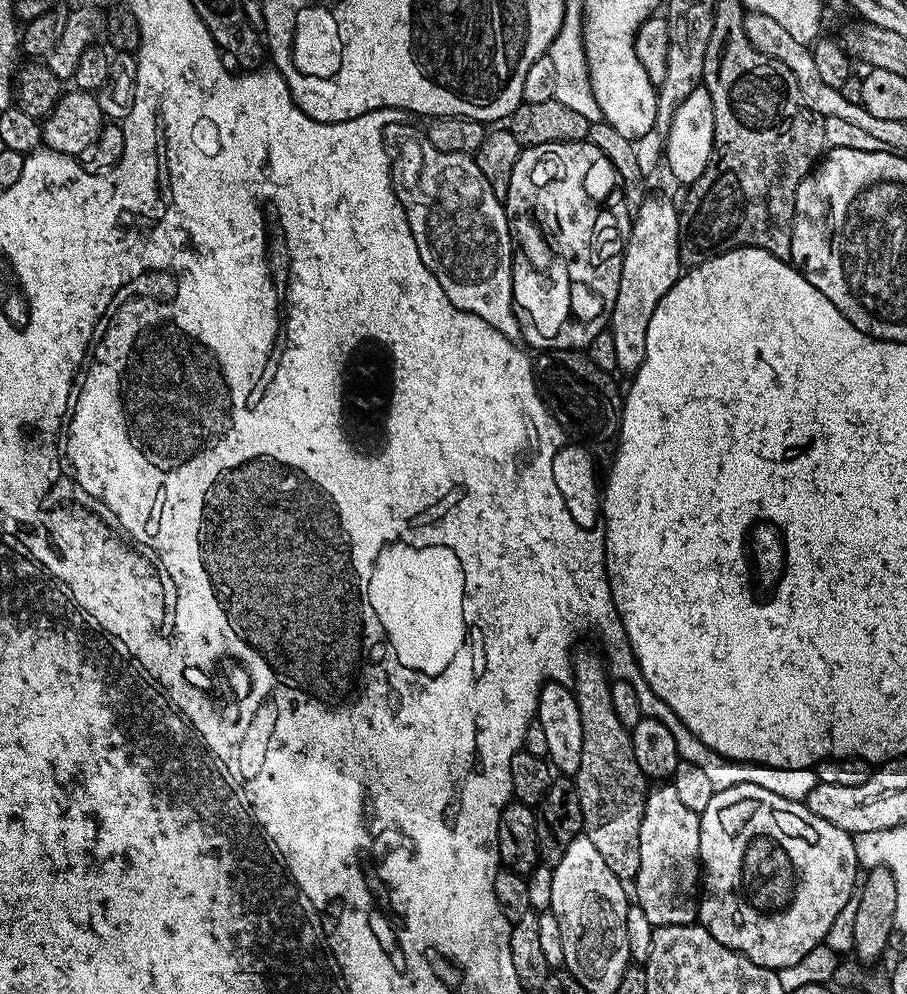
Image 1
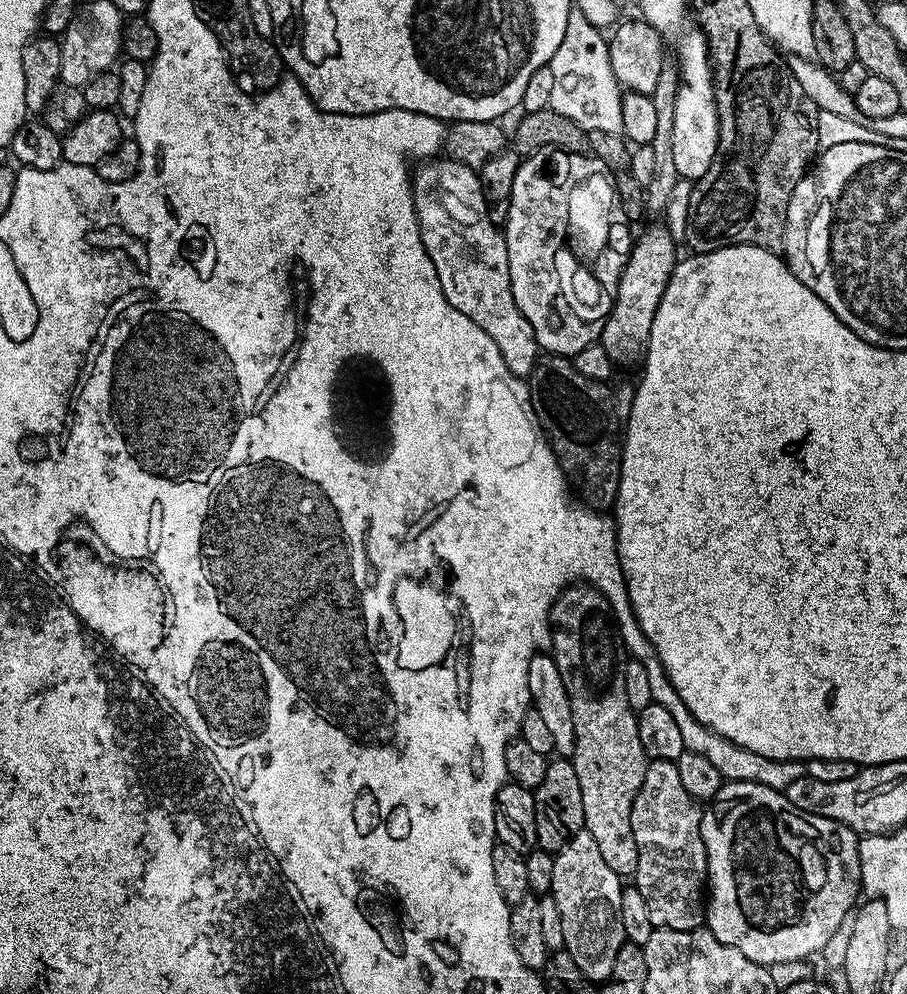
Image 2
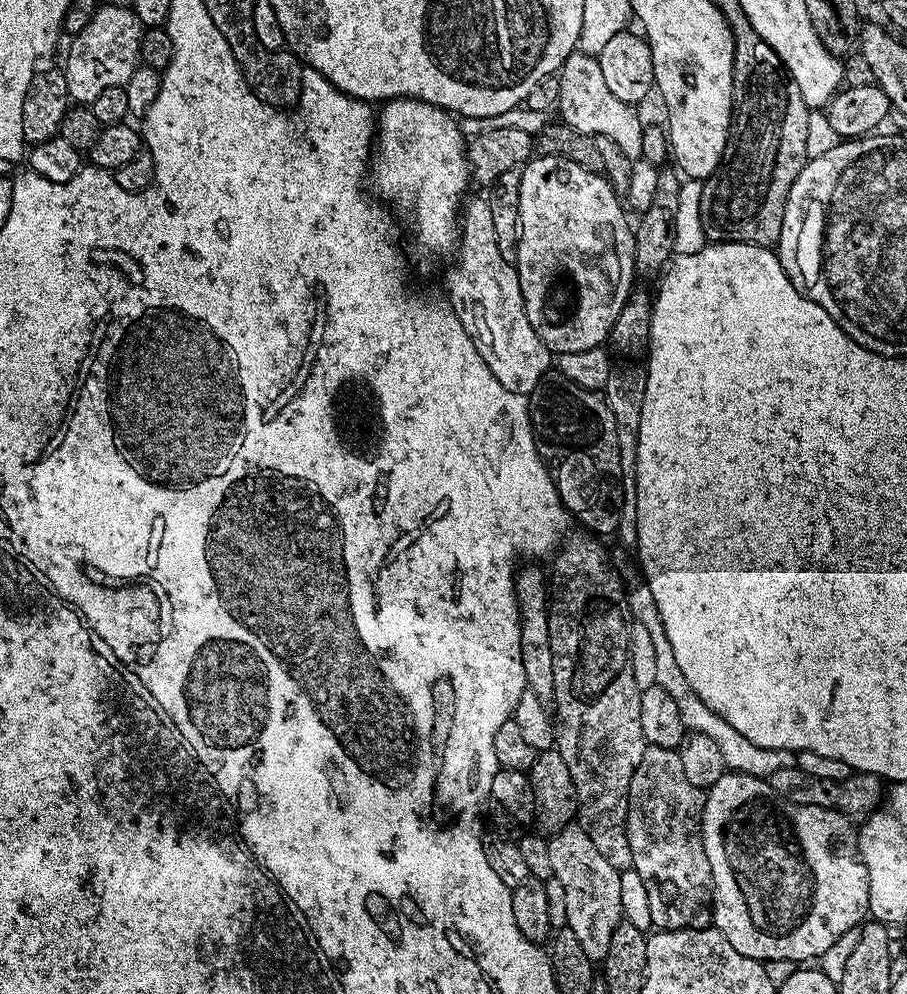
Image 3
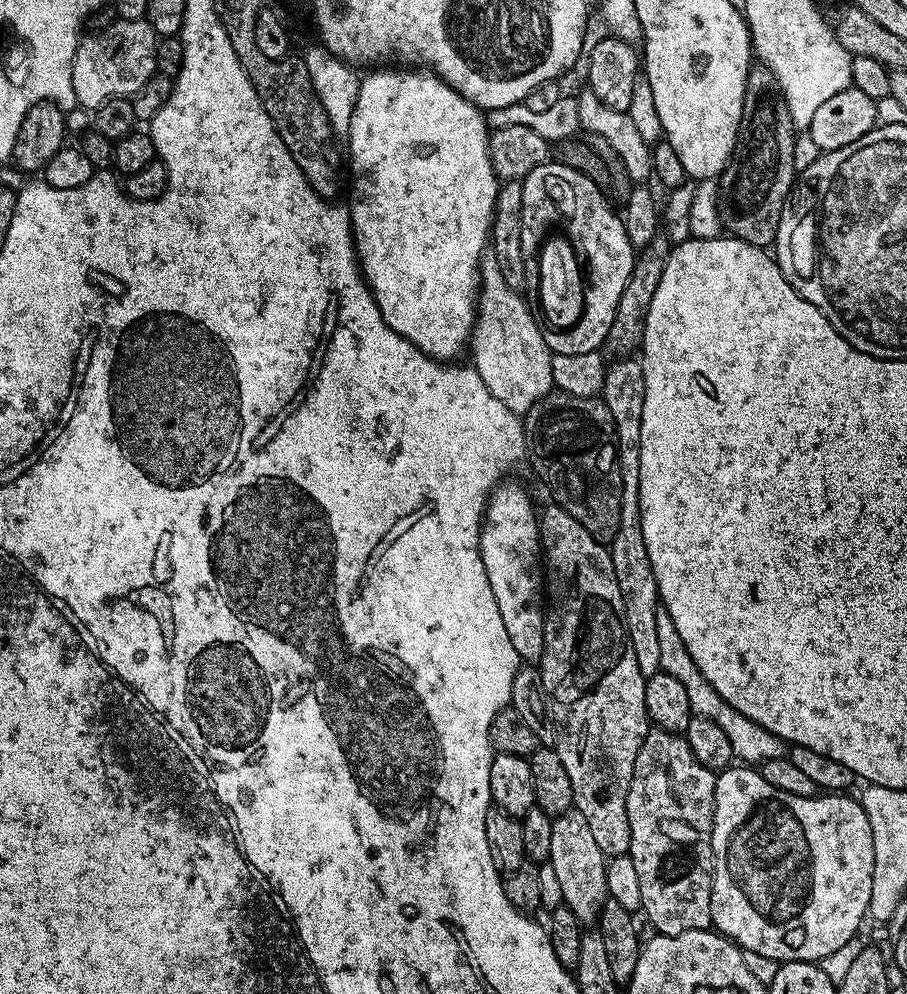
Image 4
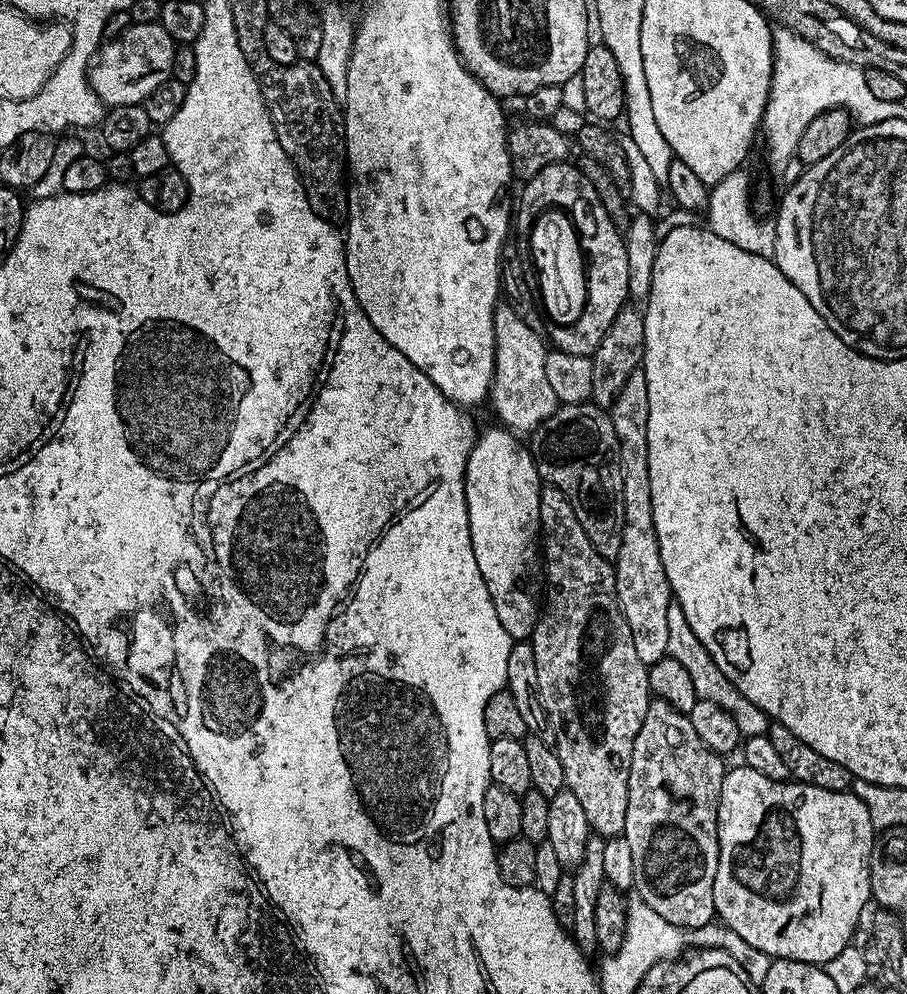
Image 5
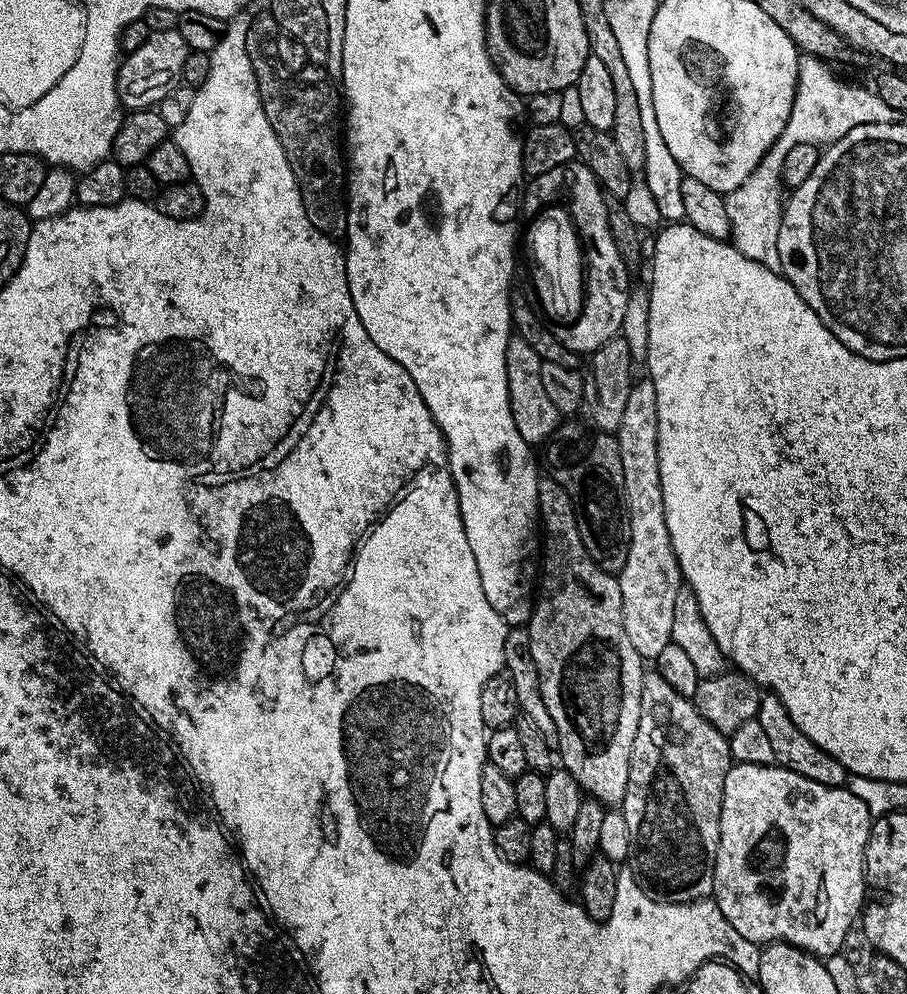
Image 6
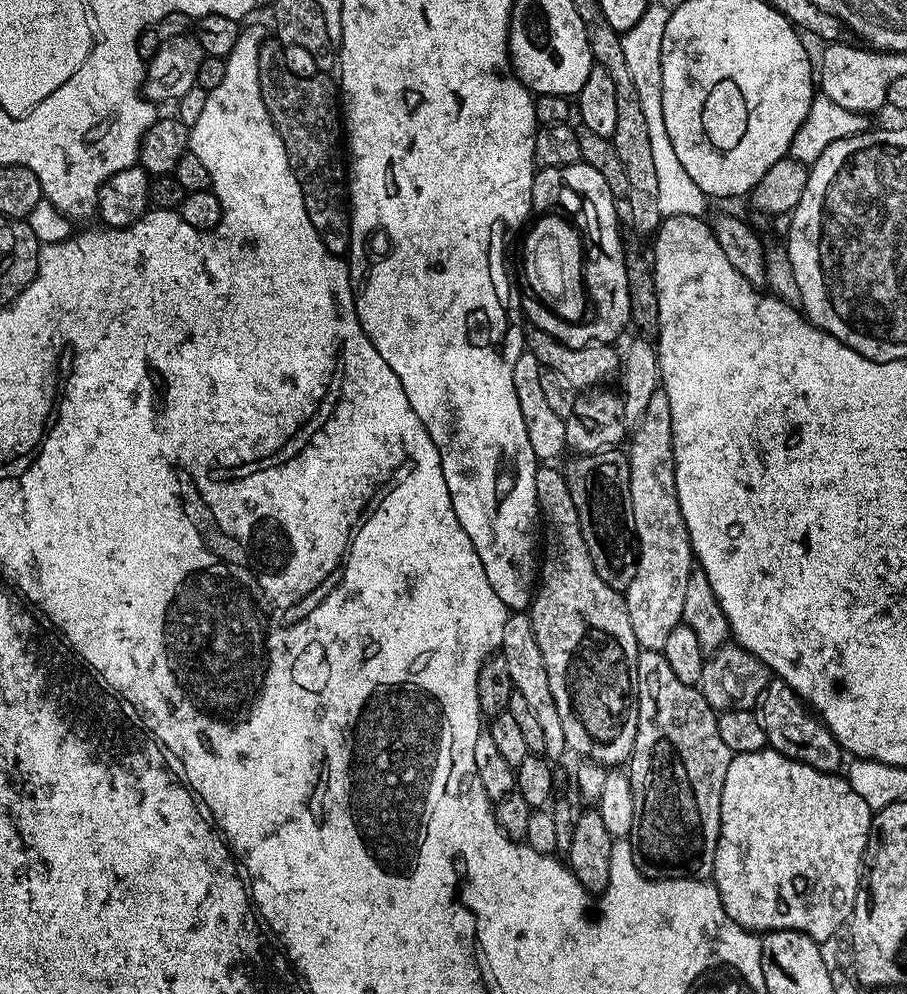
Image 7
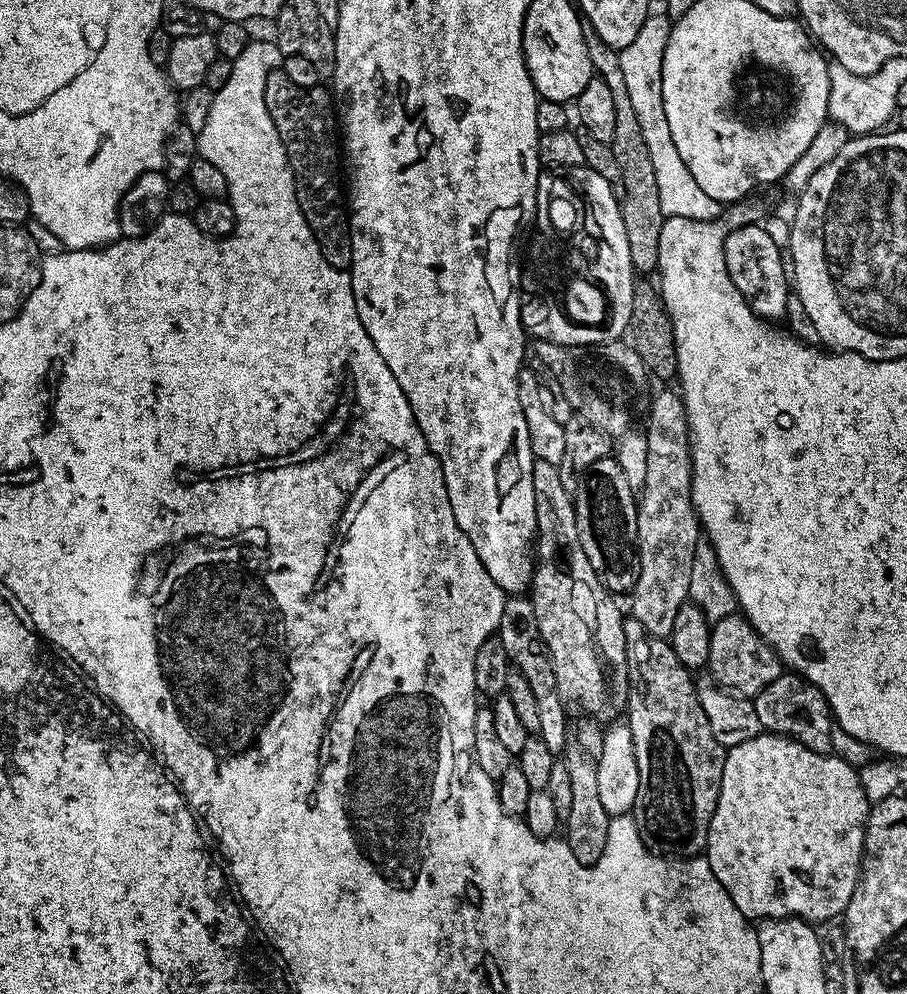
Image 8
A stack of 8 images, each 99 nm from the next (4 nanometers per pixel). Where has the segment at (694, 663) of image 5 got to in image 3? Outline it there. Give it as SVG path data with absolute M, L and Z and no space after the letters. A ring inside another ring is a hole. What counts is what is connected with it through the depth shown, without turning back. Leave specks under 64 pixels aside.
M629 591L627 593L628 606L635 623L642 625L649 632L650 638L654 638L656 684L662 690L666 690L666 694L670 694L670 698L674 698L674 702L678 702L678 710L682 714L685 729L688 732L706 734L706 738L712 739L718 745L718 750L722 750L722 758L727 771L741 772L743 776L757 776L760 780L767 780L770 774L775 774L778 770L790 770L796 767L797 753L790 750L770 750L762 746L754 746L754 742L750 742L750 738L745 738L739 730L734 730L734 726L730 726L730 722L726 722L726 718L722 718L722 714L714 714L714 710L710 710L710 706L706 706L706 702L702 702L702 698L698 698L698 694L694 692L690 682L686 682L685 675L678 667L678 661L674 658L674 650L670 647L670 640L666 638L666 632L658 618L651 596L643 591L640 592Z

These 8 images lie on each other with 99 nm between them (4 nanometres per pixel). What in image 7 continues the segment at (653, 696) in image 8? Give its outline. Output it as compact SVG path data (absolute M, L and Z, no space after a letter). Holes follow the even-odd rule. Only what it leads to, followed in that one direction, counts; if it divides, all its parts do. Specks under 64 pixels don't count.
M655 648L643 649L638 654L638 662L636 663L636 705L638 706L638 726L634 734L632 757L628 759L626 765L628 781L634 790L634 826L630 837L634 862L638 866L640 873L650 880L677 880L678 878L691 880L693 878L711 877L714 854L720 837L722 786L726 782L726 770L730 766L734 755L730 750L730 746L726 746L726 742L722 742L722 738L718 734L718 722L716 721L718 713L716 709L710 706L710 702L706 702L706 698L700 693L697 685L681 682L674 675L674 669L671 668L670 662L666 662L663 651Z

